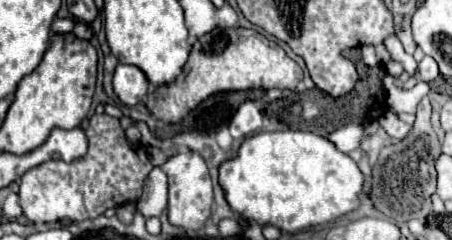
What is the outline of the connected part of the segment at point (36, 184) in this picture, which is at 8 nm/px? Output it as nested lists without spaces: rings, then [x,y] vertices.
[[[95,113],[85,133],[89,139],[85,157],[71,163],[45,161],[21,177],[17,197],[29,223],[53,223],[59,219],[83,221],[101,215],[109,207],[139,199],[143,179],[153,169],[145,147],[141,143],[129,143],[119,119],[107,113]]]

